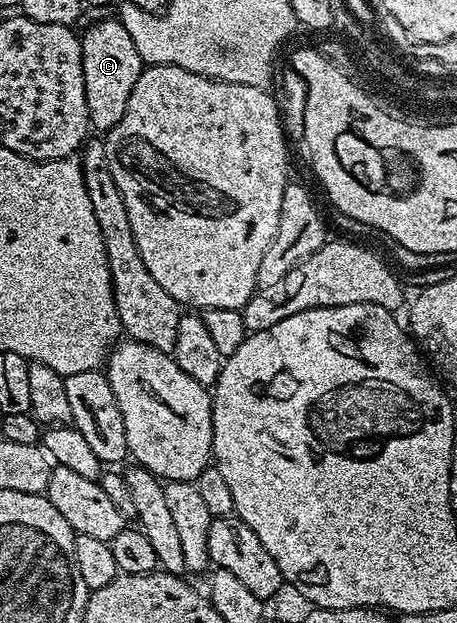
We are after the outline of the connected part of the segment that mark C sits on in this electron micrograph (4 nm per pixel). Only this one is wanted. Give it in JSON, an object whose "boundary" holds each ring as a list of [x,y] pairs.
{"boundary":[[[118,18],[99,20],[87,33],[82,33],[81,58],[91,128],[99,131],[96,133],[106,134],[121,122],[121,114],[125,114],[125,108],[129,106],[129,96],[133,94],[133,86],[137,86],[137,78],[141,78],[145,65],[141,54],[137,54],[137,46],[133,46],[133,38],[129,38],[129,30],[125,30]]]}

